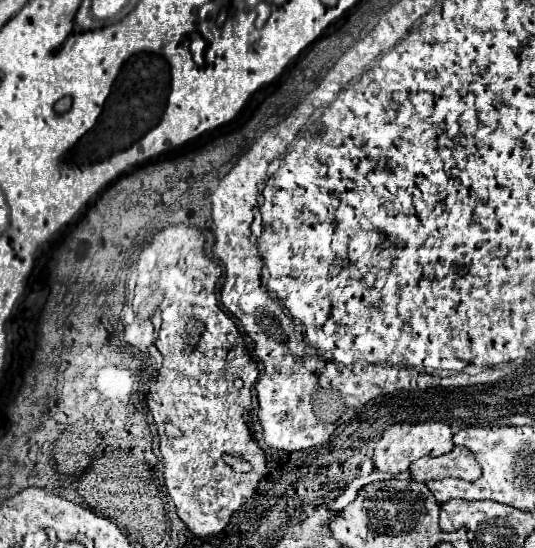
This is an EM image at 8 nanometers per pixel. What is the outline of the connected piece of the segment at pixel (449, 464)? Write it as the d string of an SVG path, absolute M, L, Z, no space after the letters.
M454 446L454 450L446 456L426 456L410 464L410 478L416 482L442 480L448 476L474 482L482 476L482 468L478 466L474 454L464 446Z

